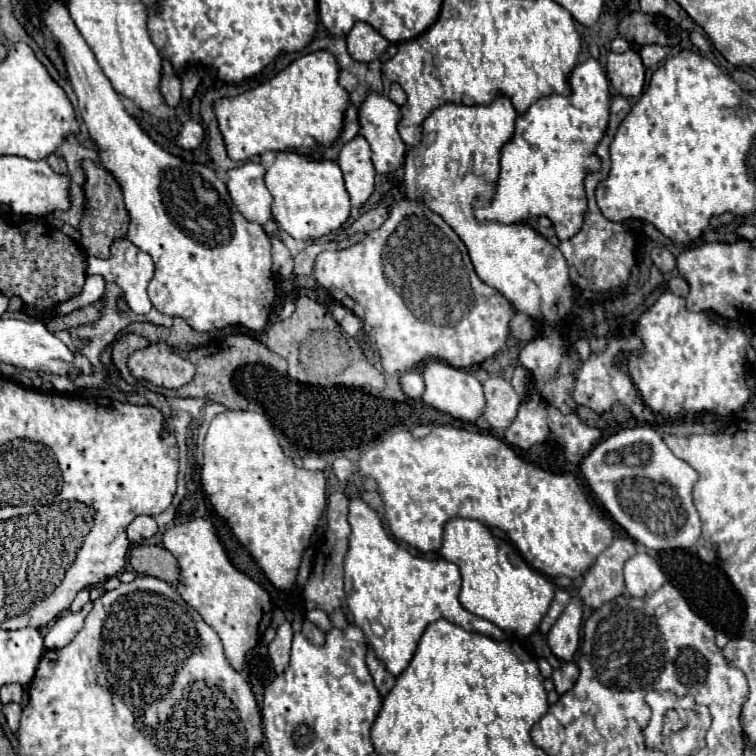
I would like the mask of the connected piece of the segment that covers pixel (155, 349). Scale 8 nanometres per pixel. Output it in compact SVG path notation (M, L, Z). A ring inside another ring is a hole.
M148 345L146 349L134 351L126 361L130 373L136 379L144 379L156 387L178 389L192 381L196 369L194 365L176 353L176 347Z

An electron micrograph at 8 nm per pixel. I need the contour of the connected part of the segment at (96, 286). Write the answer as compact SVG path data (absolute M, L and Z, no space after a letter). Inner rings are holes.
M98 275L96 277L86 277L86 283L84 283L82 291L78 295L70 297L68 301L60 303L56 307L56 313L58 315L68 315L68 313L72 313L76 309L92 305L92 303L96 303L102 297L102 293L104 293L104 279L98 277Z

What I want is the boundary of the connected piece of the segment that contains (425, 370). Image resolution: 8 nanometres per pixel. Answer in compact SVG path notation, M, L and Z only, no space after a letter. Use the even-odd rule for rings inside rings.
M426 361L422 365L422 377L424 377L424 383L426 383L426 391L422 395L422 399L432 405L434 409L442 411L442 413L448 413L456 419L462 419L462 421L468 421L468 423L474 423L484 407L486 407L486 399L484 399L484 391L482 391L482 383L468 371L464 369L456 369L456 367L450 367L448 363L444 361Z

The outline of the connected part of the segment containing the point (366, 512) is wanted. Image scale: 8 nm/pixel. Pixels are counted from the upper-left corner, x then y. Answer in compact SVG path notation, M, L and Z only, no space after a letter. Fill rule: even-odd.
M350 499L350 515L348 515L352 535L350 535L350 549L344 559L344 589L346 589L346 603L348 609L352 607L354 623L364 631L368 645L374 649L374 655L384 663L384 667L396 677L400 675L424 633L424 629L438 621L440 617L460 625L466 631L482 633L486 637L494 637L496 641L504 639L504 631L498 629L494 623L466 611L460 601L460 571L450 561L428 561L416 557L408 551L402 551L386 533L382 519L362 501ZM378 621L384 627L384 635L376 637L370 625Z

